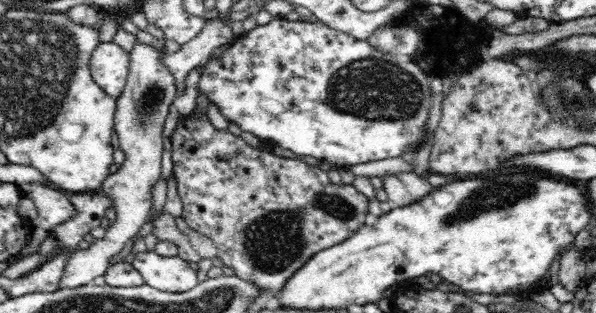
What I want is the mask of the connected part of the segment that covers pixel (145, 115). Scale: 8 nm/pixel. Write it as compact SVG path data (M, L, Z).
M140 40L129 51L129 74L124 90L117 96L117 108L114 117L115 132L120 141L121 151L126 159L119 163L117 173L106 177L101 184L101 190L112 197L116 205L117 221L106 230L105 237L98 239L89 249L78 250L68 260L60 288L72 288L93 283L98 276L105 276L109 268L108 260L118 254L128 240L133 239L144 224L151 207L152 188L163 172L162 162L165 152L164 126L166 118L172 113L170 109L177 97L175 76L170 68L163 64L168 51L154 45L144 44Z

